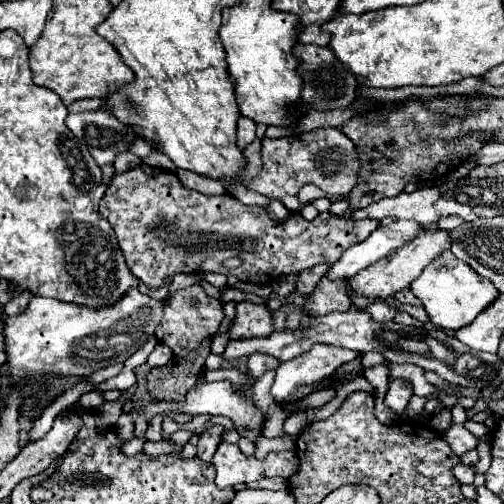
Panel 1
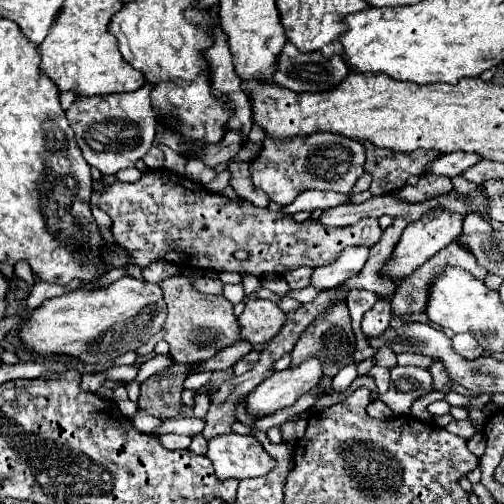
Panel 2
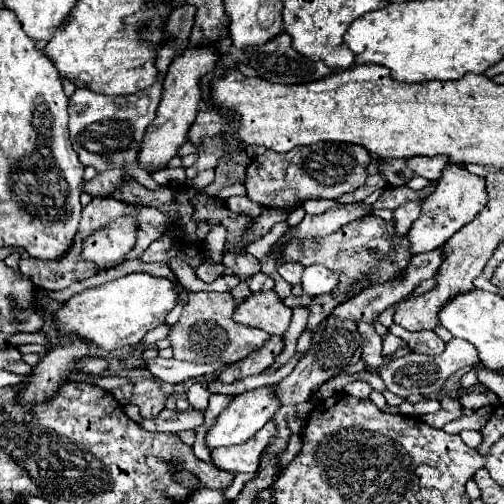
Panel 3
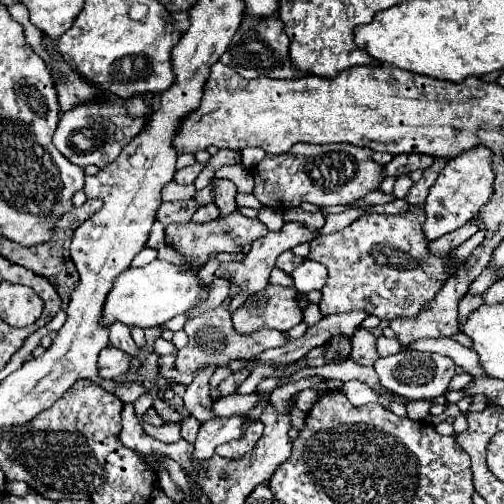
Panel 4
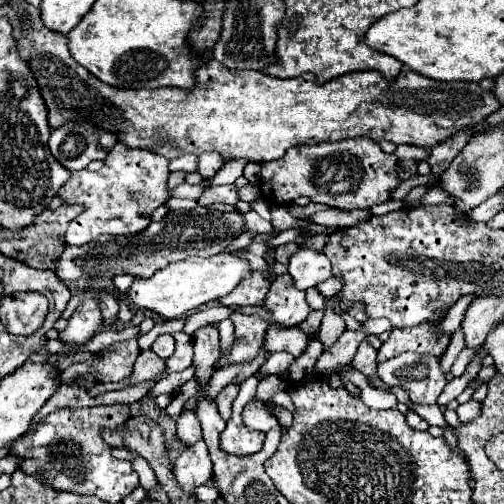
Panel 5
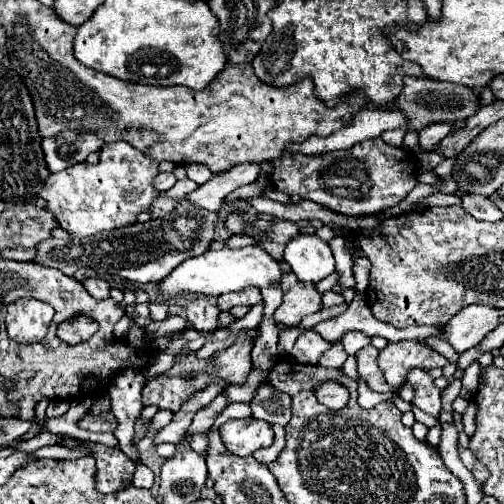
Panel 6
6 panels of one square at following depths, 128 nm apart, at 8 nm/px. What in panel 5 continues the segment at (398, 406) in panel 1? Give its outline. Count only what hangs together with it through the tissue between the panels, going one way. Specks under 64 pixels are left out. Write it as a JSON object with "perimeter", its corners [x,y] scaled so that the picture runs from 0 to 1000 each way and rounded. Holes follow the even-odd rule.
{"perimeter":[[[821,698],[750,722],[750,746],[766,766],[798,766],[821,802],[865,802],[885,766],[873,714]]]}

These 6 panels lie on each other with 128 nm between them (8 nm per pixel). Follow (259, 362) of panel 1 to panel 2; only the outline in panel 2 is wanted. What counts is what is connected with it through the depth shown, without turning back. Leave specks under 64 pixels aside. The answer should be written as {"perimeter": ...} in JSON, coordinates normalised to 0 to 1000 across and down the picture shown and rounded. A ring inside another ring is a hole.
{"perimeter":[[[496,694],[488,706],[480,706],[464,726],[460,726],[460,738],[472,746],[472,742],[484,742],[484,738],[492,738],[504,722],[508,722],[508,714],[516,710],[516,694]]]}

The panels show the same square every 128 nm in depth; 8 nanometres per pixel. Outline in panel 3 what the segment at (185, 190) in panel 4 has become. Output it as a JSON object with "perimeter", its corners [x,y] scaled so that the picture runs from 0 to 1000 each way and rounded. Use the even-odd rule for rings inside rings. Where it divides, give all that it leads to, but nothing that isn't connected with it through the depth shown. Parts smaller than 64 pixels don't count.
{"perimeter":[[[310,167],[302,175],[254,190],[206,190],[175,175],[151,175],[151,183],[135,194],[135,230],[139,230],[135,258],[139,258],[143,294],[151,298],[159,321],[167,329],[190,333],[190,341],[206,341],[246,325],[254,341],[282,369],[290,369],[294,377],[317,377],[317,365],[294,341],[278,337],[266,321],[282,266],[310,230],[310,214],[317,206],[317,183],[321,167]]]}

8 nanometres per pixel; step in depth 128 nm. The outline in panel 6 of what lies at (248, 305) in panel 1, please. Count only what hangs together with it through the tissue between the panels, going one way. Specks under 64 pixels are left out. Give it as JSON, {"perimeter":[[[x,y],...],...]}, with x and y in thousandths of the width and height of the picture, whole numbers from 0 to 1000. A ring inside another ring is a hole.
{"perimeter":[[[579,540],[563,544],[563,595],[548,611],[544,631],[563,647],[587,647],[603,627],[639,611],[639,583],[623,560],[595,560]],[[472,671],[456,690],[425,698],[417,710],[393,710],[389,698],[377,698],[373,706],[357,706],[341,730],[333,730],[325,742],[290,754],[286,774],[282,774],[282,802],[286,806],[313,806],[317,813],[337,813],[353,817],[357,806],[405,774],[413,762],[440,754],[448,766],[476,766],[492,750],[500,734],[500,714],[496,714],[496,694],[500,694],[500,675]]]}

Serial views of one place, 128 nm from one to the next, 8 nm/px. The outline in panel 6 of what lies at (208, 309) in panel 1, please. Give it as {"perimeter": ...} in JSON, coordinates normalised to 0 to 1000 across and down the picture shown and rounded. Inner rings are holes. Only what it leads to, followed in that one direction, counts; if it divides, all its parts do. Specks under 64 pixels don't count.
{"perimeter":[[[607,655],[583,683],[583,710],[595,722],[631,722],[639,702],[655,690],[667,687],[675,675],[667,679],[651,679],[643,675],[635,663],[627,663],[623,655]]]}

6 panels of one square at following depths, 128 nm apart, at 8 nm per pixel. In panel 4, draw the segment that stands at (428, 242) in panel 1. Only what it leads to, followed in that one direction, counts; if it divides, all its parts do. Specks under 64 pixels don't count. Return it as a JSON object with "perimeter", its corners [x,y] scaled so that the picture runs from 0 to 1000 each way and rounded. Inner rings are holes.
{"perimeter":[[[960,290],[933,294],[929,302],[917,302],[913,310],[901,310],[889,317],[885,333],[873,341],[869,357],[853,373],[853,385],[845,393],[845,440],[841,460],[853,476],[865,476],[917,444],[925,444],[933,433],[940,433],[952,413],[976,393],[980,381],[980,333],[976,333],[976,302]]]}

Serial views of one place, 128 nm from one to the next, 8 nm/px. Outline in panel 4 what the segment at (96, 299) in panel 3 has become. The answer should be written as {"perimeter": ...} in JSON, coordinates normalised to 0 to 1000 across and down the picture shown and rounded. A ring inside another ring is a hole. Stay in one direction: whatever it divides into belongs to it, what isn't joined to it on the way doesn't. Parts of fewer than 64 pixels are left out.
{"perimeter":[[[306,516],[282,532],[254,532],[246,536],[222,579],[214,583],[214,595],[206,603],[202,619],[202,647],[218,647],[226,635],[246,639],[250,647],[278,647],[278,651],[302,651],[321,647],[337,631],[365,623],[373,611],[385,607],[385,599],[417,579],[417,563],[401,567],[393,552],[393,536],[369,536],[353,524],[329,520],[329,516]]]}

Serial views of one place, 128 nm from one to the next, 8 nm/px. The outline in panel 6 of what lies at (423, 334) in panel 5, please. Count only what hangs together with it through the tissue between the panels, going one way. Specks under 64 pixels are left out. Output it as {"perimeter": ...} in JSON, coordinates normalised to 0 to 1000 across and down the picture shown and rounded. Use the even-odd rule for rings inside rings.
{"perimeter":[[[810,675],[774,679],[762,694],[754,694],[754,706],[750,706],[750,726],[762,738],[766,758],[782,774],[790,774],[802,762],[817,730],[857,734],[857,730],[881,730],[885,722],[889,714],[877,702],[853,694],[841,683],[810,679]]]}

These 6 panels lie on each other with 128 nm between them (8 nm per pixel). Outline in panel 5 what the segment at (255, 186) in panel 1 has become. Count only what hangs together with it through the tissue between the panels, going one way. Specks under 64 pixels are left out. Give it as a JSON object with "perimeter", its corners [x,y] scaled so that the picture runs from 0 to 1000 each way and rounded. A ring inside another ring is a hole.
{"perimeter":[[[714,270],[675,282],[571,294],[560,313],[520,325],[516,373],[520,389],[548,405],[575,405],[591,389],[611,389],[619,401],[675,417],[734,417],[738,409],[774,397],[774,381],[798,365],[786,333],[790,317],[782,306],[766,306],[746,278]],[[659,361],[683,361],[702,393],[655,393]]]}

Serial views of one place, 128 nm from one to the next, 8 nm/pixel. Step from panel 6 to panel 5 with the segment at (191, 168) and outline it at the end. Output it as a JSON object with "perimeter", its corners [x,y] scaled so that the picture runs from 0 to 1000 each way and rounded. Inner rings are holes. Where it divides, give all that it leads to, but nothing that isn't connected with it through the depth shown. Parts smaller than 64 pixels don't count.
{"perimeter":[[[405,302],[397,313],[393,313],[393,345],[405,353],[405,357],[413,357],[413,353],[421,353],[433,337],[437,337],[437,329],[444,325],[444,317],[440,317],[440,310],[433,306],[433,302]]]}

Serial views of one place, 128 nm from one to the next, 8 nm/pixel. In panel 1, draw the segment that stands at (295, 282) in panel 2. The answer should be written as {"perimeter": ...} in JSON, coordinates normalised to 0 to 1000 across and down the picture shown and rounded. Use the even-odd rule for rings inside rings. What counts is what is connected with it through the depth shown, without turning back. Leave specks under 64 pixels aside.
{"perimeter":[[[635,524],[635,528],[627,528],[627,532],[599,536],[599,540],[591,544],[591,552],[587,552],[587,579],[591,579],[591,583],[611,583],[611,579],[619,579],[619,575],[627,571],[627,563],[635,560],[635,548],[643,548],[647,536],[651,536],[651,528],[643,528],[643,524]]]}

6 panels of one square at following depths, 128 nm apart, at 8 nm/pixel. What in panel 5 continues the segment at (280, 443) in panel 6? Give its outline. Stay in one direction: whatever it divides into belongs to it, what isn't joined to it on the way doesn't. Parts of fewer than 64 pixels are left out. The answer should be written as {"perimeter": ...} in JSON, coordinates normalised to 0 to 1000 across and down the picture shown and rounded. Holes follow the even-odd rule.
{"perimeter":[[[500,794],[484,806],[480,829],[488,833],[488,845],[500,853],[540,853],[552,845],[548,829],[520,806],[520,794]]]}

